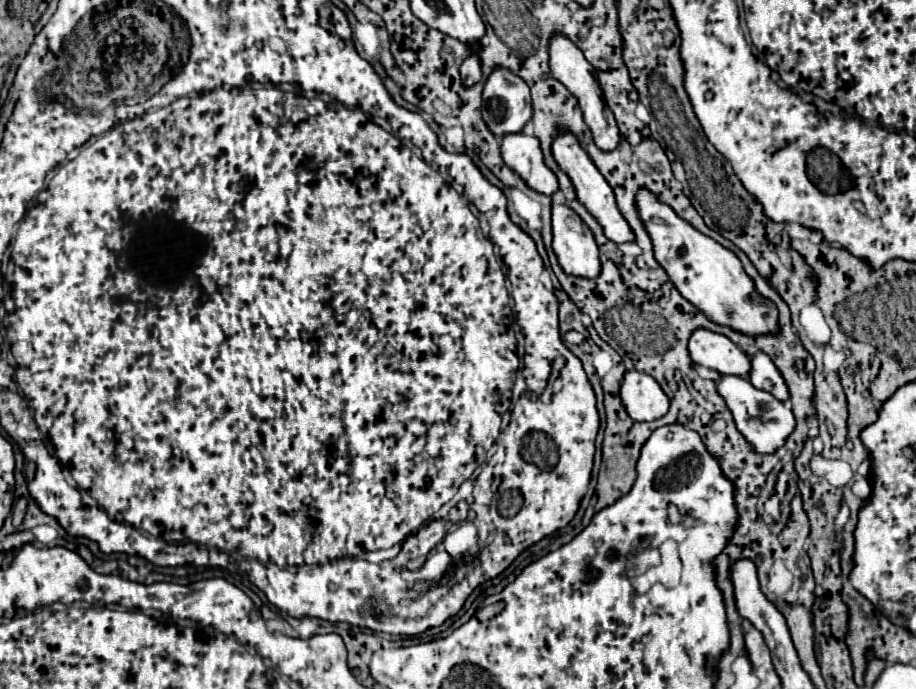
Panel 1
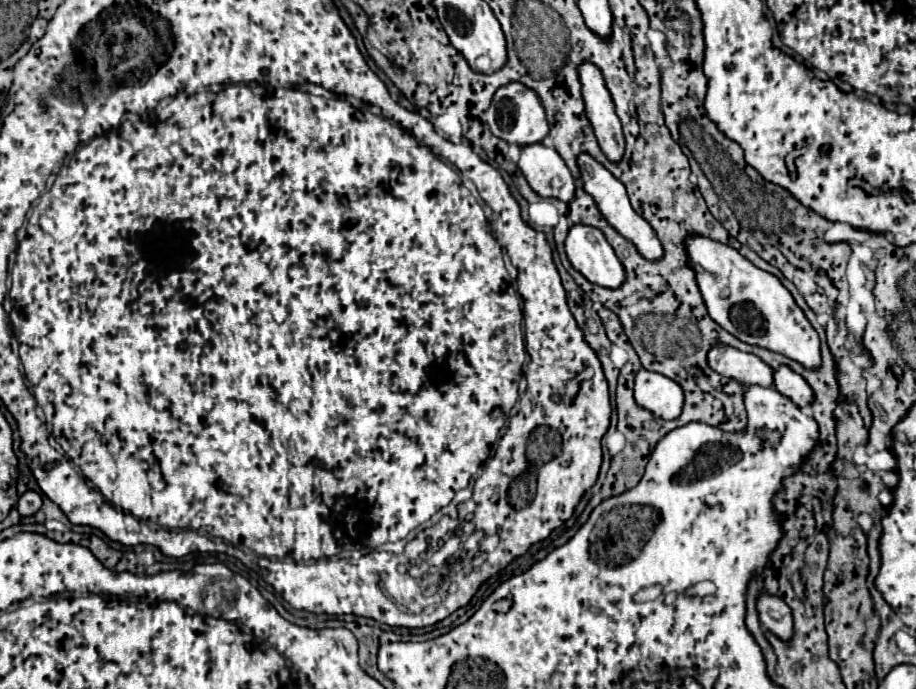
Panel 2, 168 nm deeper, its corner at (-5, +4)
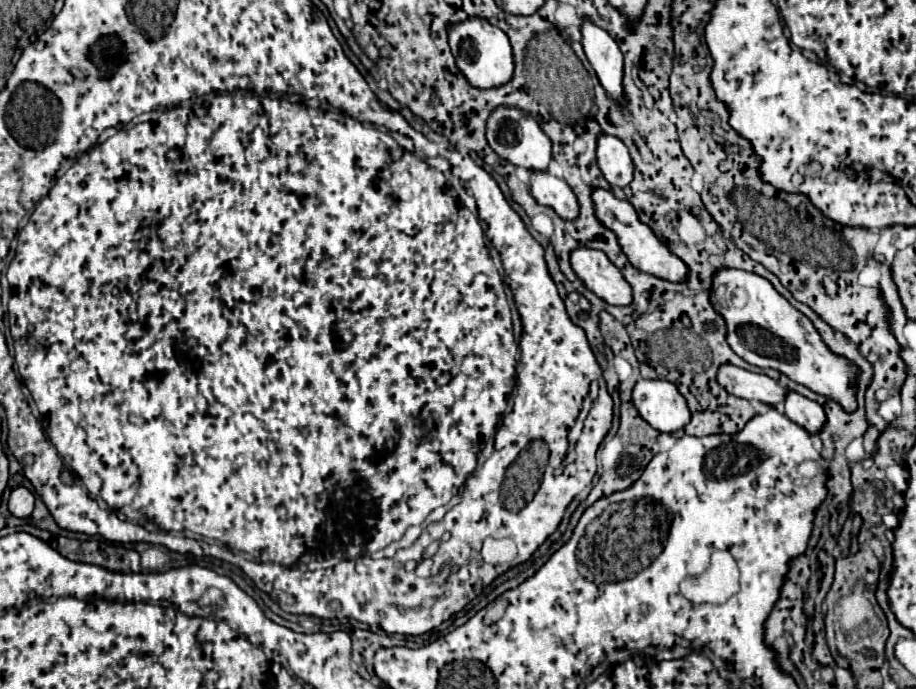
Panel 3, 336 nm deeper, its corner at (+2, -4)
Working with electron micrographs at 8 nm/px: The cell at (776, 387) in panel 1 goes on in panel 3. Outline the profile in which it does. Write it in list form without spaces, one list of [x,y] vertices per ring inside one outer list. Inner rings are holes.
[[[793,391],[785,399],[785,415],[793,423],[799,423],[809,435],[819,435],[819,431],[823,429],[823,423],[827,421],[825,411],[819,403],[809,401],[807,397]]]

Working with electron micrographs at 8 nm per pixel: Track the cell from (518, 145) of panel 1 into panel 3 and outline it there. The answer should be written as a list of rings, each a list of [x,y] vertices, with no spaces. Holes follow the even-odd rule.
[[[531,171],[531,195],[539,205],[551,207],[561,219],[573,221],[579,217],[579,203],[575,193],[565,181],[553,177],[551,173]]]

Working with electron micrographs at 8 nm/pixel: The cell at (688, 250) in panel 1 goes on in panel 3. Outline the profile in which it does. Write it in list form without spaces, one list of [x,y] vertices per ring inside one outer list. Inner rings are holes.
[[[723,269],[713,277],[711,301],[725,317],[729,347],[741,359],[787,375],[807,389],[839,403],[847,413],[857,411],[857,379],[861,375],[857,365],[841,355],[835,355],[823,343],[811,319],[779,295],[767,279],[739,269]]]

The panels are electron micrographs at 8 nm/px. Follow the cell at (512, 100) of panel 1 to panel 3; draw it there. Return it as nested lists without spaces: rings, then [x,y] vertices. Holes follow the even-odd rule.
[[[513,107],[495,109],[487,121],[487,141],[501,159],[527,171],[547,171],[551,163],[551,139],[541,131],[539,123],[521,109]]]

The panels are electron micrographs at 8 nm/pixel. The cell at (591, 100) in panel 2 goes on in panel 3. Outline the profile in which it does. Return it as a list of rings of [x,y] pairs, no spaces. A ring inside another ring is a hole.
[[[599,135],[597,141],[597,163],[605,179],[615,187],[627,187],[633,179],[635,163],[627,147],[611,135]]]

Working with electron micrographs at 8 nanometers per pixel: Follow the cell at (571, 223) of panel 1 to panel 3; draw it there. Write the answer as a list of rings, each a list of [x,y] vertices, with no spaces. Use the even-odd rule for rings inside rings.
[[[579,247],[571,253],[571,267],[589,291],[609,305],[631,305],[633,291],[603,251]]]

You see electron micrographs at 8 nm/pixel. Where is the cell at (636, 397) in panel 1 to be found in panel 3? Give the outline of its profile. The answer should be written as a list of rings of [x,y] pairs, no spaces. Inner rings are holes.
[[[641,379],[633,389],[633,403],[639,415],[657,431],[671,433],[691,421],[685,397],[675,383],[661,379]]]

